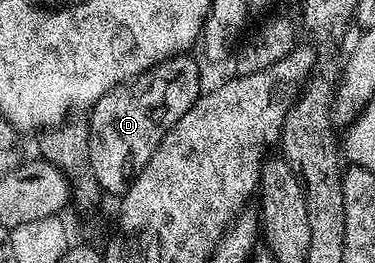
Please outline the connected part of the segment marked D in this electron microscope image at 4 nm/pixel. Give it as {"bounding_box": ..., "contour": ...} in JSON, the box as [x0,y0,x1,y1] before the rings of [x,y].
{"bounding_box":[88,54,203,196],"contour":[[[178,54],[174,58],[168,58],[156,64],[151,70],[145,70],[139,78],[132,78],[121,86],[112,88],[100,100],[89,107],[88,121],[90,123],[90,139],[88,140],[88,152],[90,153],[90,167],[96,176],[99,187],[115,196],[126,193],[131,182],[148,160],[152,160],[152,152],[164,140],[164,136],[192,108],[192,104],[203,93],[202,78],[198,75],[198,66],[186,54]]]}

